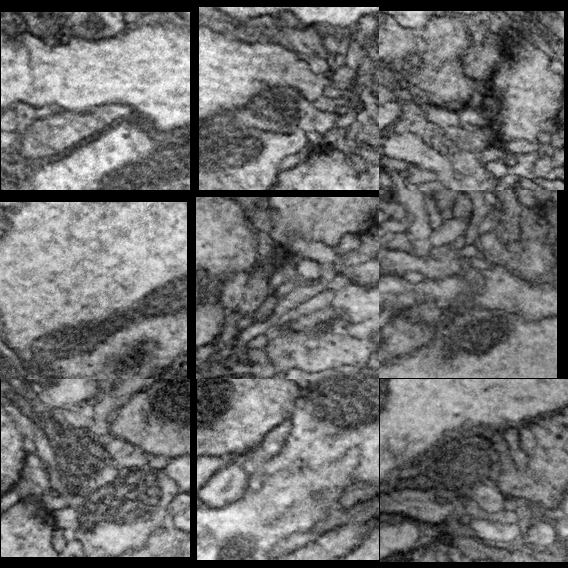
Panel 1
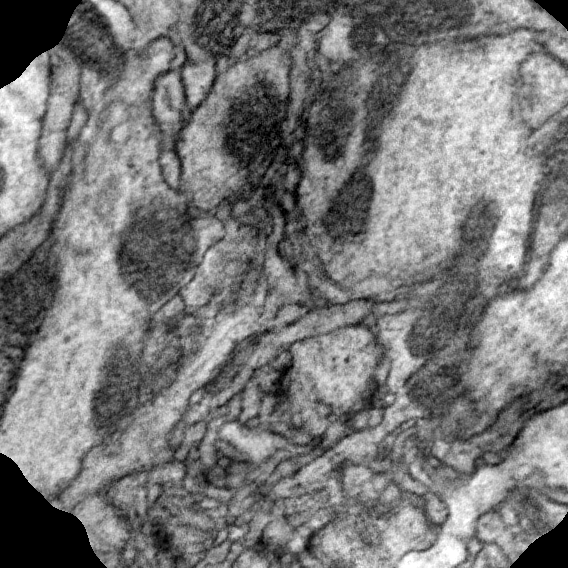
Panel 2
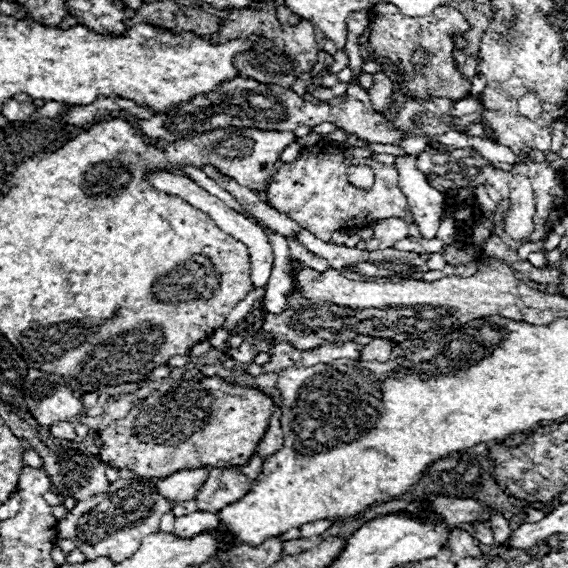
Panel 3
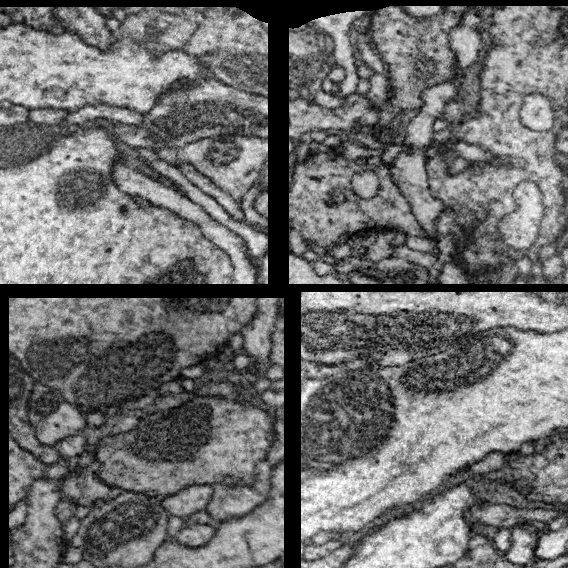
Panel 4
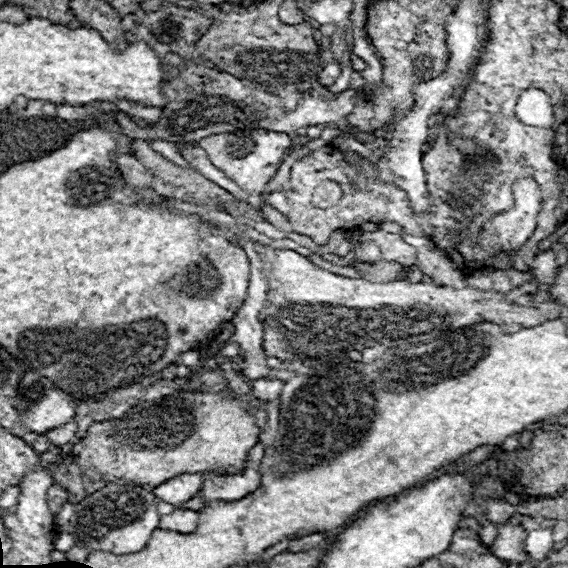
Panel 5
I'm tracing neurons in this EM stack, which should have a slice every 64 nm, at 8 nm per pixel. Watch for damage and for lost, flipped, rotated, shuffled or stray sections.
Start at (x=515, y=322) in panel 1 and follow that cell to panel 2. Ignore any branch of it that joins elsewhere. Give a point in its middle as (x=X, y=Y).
(x=77, y=388)

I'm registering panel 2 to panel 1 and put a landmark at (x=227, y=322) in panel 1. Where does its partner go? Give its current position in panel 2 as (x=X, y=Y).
(x=301, y=216)

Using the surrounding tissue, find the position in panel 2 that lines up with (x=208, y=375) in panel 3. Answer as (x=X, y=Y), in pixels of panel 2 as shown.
(x=264, y=167)

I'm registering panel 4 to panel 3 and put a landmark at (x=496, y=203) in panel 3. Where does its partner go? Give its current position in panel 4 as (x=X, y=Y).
(x=500, y=209)

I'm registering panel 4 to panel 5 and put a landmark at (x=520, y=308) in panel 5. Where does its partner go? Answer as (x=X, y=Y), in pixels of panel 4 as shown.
(x=536, y=315)

